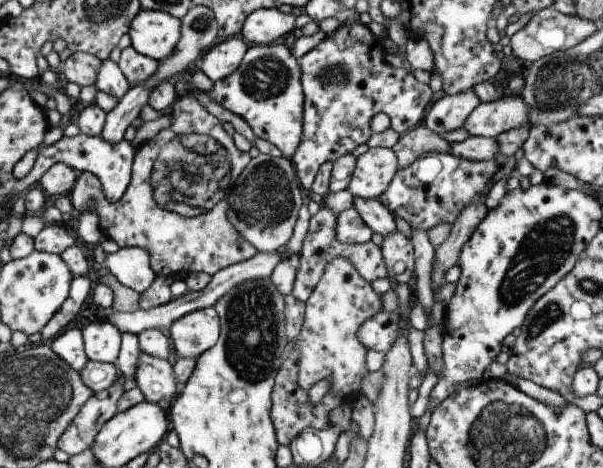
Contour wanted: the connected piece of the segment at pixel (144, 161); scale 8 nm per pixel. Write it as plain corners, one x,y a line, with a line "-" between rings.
193,94
177,96
172,102
168,113
170,116
170,123
167,125
167,128
161,129
152,139
146,140
134,150
132,165
130,168
129,184
119,200
116,200
114,203
109,202
104,197
102,185
99,183
98,178
90,172
82,172
79,174
72,189
67,193
67,196
69,196
71,201
82,204
85,204
88,200
96,200
95,214
97,215
98,225
102,230
103,235
113,240
119,249
123,247
139,247
143,250
147,249
148,255
150,256
151,270
156,275
179,277
180,273
183,275
188,273
205,273
211,276
218,270
246,261
256,253
255,248
253,248
253,246
251,246
226,219
227,207
229,206
224,200
232,180
243,170
243,167
249,162
250,157
247,152
239,151
233,145
231,137
225,133
225,130
221,127
221,123
217,120
217,117
210,115

